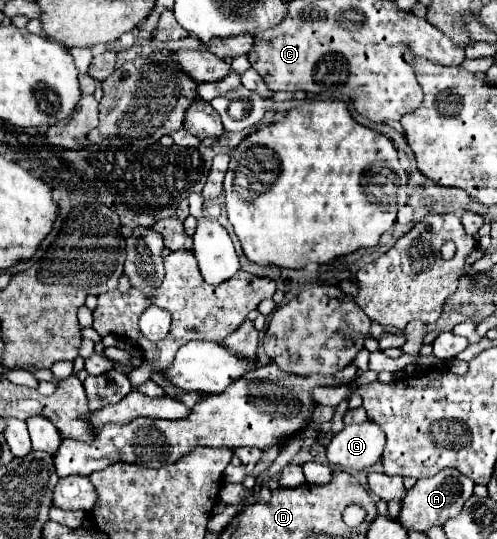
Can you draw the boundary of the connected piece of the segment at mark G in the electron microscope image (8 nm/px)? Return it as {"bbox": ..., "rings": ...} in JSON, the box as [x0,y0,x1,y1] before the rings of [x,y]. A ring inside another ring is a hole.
{"bbox":[327,424,385,470],"rings":[[[347,424],[327,446],[327,460],[333,466],[365,470],[381,458],[383,448],[385,434],[377,424]]]}

